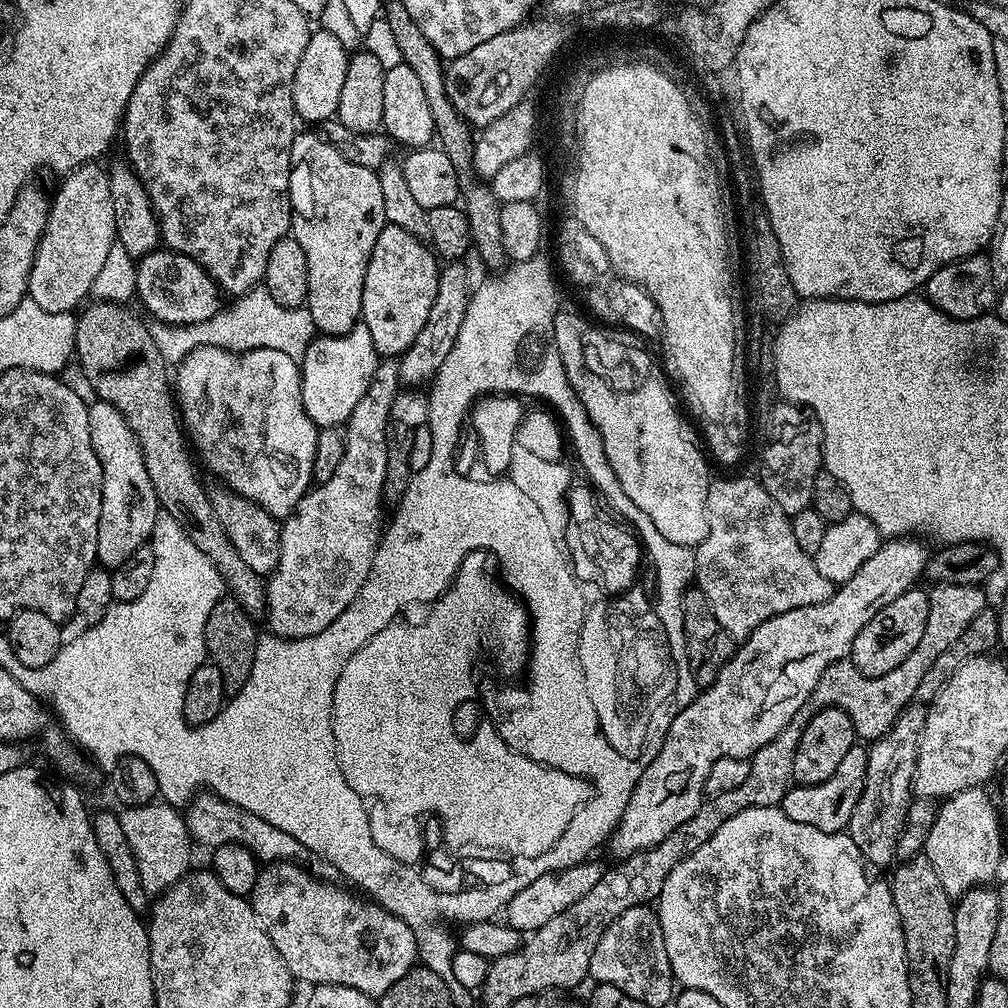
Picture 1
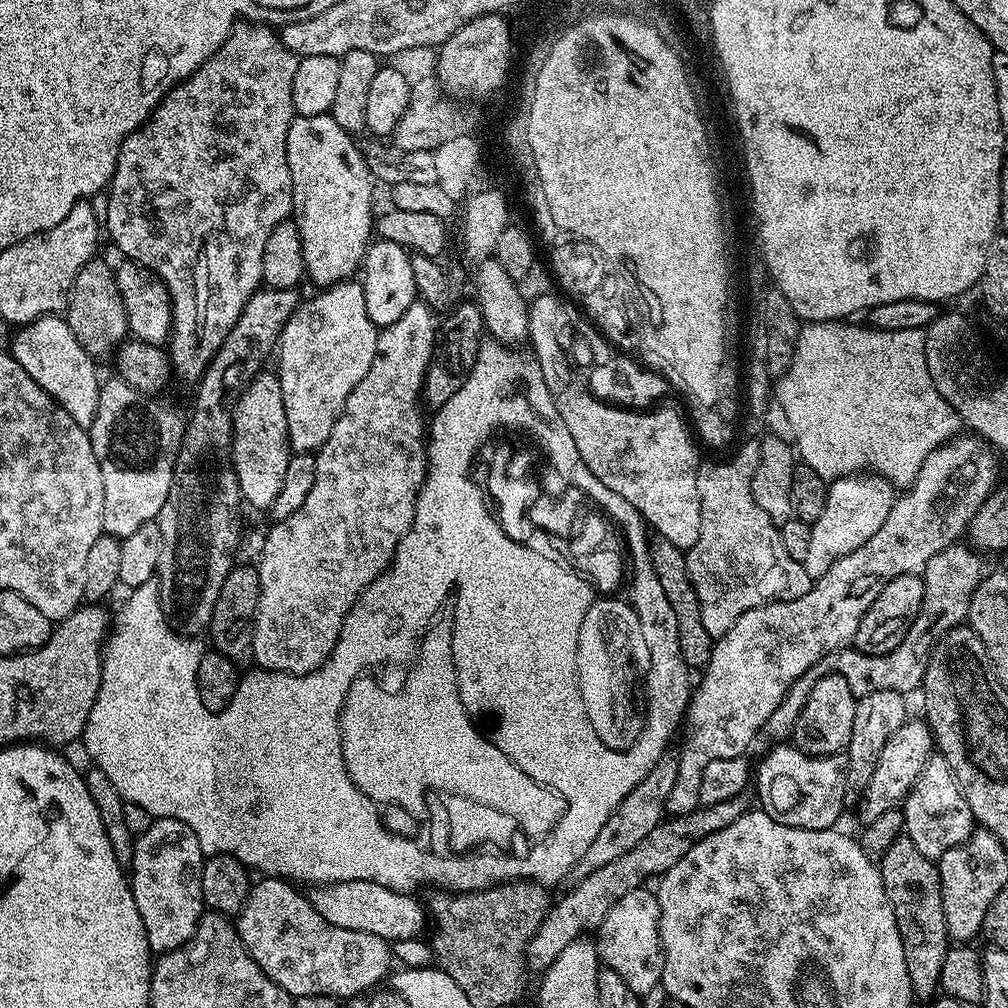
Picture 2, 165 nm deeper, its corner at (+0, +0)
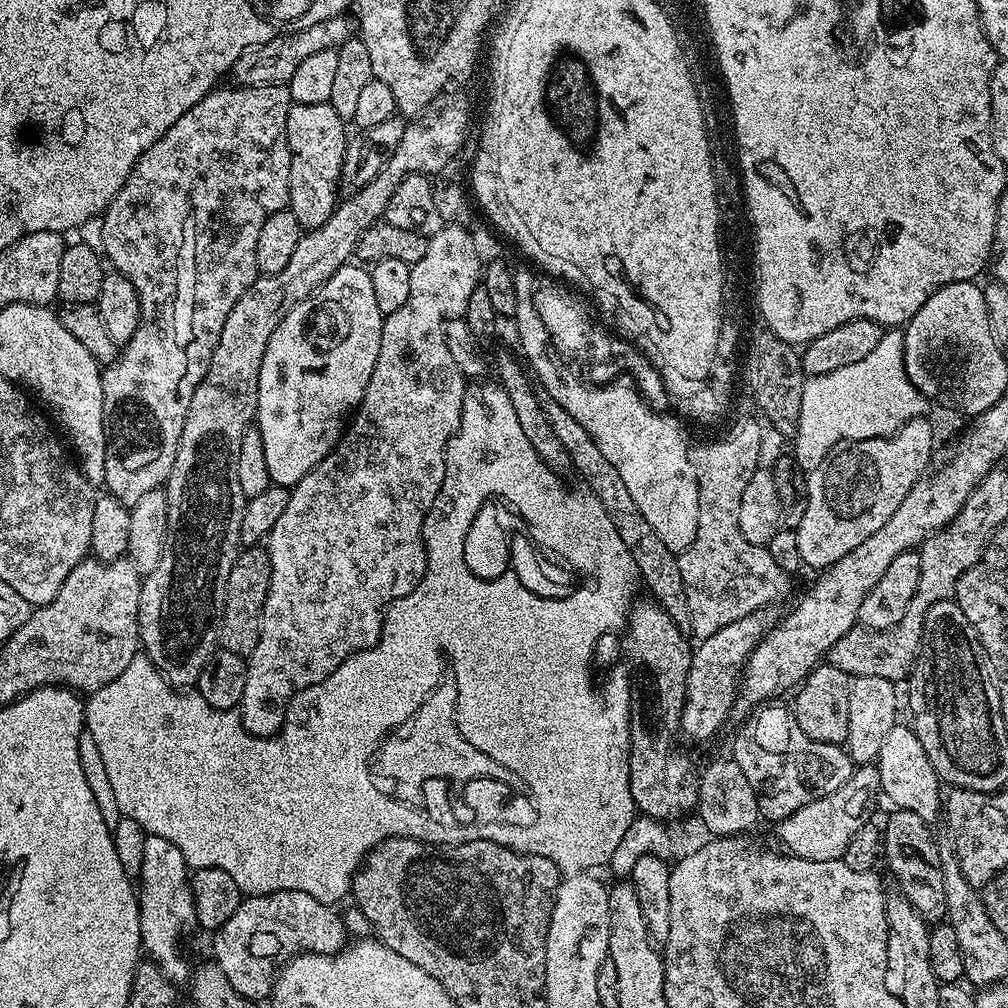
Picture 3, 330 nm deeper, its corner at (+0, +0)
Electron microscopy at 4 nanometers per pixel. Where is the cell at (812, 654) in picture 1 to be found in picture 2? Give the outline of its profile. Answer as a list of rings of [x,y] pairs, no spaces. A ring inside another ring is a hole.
[[[957,434],[953,436],[945,444],[938,446],[938,450],[934,450],[934,454],[929,454],[926,462],[922,462],[922,470],[918,470],[914,482],[908,485],[903,494],[897,495],[895,502],[892,503],[892,509],[890,510],[890,515],[886,518],[886,522],[882,522],[882,527],[863,546],[858,546],[858,550],[854,550],[854,554],[846,554],[846,558],[838,558],[838,562],[834,562],[834,566],[830,566],[830,570],[826,570],[826,574],[822,574],[817,578],[812,588],[806,590],[806,594],[802,594],[802,598],[783,600],[777,604],[767,604],[766,606],[758,606],[754,610],[746,610],[746,614],[742,614],[742,618],[738,618],[738,622],[734,622],[734,626],[730,626],[730,630],[726,630],[726,634],[713,643],[710,662],[702,670],[701,676],[704,677],[701,680],[699,677],[692,693],[692,698],[688,701],[686,723],[682,728],[684,745],[681,746],[680,752],[678,751],[676,756],[678,780],[674,782],[674,790],[670,790],[670,798],[668,799],[668,812],[671,815],[681,816],[682,814],[690,814],[696,808],[701,807],[700,787],[702,786],[702,770],[706,770],[706,766],[710,766],[712,760],[744,756],[747,753],[747,748],[751,749],[753,747],[756,733],[760,731],[760,727],[764,725],[766,718],[770,718],[770,714],[774,714],[774,709],[778,707],[778,702],[782,702],[786,690],[790,690],[790,686],[794,686],[795,680],[802,678],[802,674],[806,674],[806,670],[810,670],[810,666],[814,666],[814,662],[818,662],[826,654],[838,652],[841,648],[851,645],[855,641],[858,622],[862,622],[862,614],[866,614],[866,610],[872,605],[874,598],[878,598],[878,594],[882,594],[882,586],[886,586],[886,582],[890,582],[902,574],[921,575],[930,562],[930,558],[934,558],[934,554],[946,550],[967,533],[970,518],[974,518],[974,514],[978,514],[978,506],[982,506],[982,502],[986,502],[986,498],[992,493],[993,488],[997,487],[995,455],[997,456],[997,453],[992,445],[987,440],[981,440],[975,434]]]

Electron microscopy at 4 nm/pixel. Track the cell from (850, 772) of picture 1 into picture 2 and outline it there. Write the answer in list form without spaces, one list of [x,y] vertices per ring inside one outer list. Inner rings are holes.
[[[785,742],[769,747],[763,753],[760,769],[754,772],[754,788],[760,795],[759,807],[774,822],[782,822],[782,826],[794,826],[802,830],[826,830],[833,827],[844,808],[844,792],[848,788],[848,761],[843,755],[839,756],[807,756],[799,752],[791,743]]]

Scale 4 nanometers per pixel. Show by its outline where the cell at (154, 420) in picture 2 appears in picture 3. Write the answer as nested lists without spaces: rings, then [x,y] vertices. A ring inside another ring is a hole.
[[[287,84],[223,87],[217,86],[211,92],[207,92],[197,104],[186,110],[186,114],[182,114],[182,118],[178,118],[178,122],[174,122],[174,126],[170,126],[170,130],[166,130],[166,134],[162,134],[162,138],[158,138],[158,142],[150,146],[150,150],[140,155],[134,170],[130,170],[130,178],[126,178],[122,190],[118,190],[118,194],[102,213],[104,225],[100,228],[100,240],[104,243],[103,255],[107,263],[120,275],[125,276],[138,290],[140,299],[140,328],[134,332],[130,342],[123,345],[115,363],[107,365],[100,373],[106,434],[106,474],[103,487],[107,495],[118,498],[129,506],[136,504],[138,498],[145,497],[147,492],[155,492],[161,486],[167,485],[168,475],[174,466],[174,458],[178,454],[178,438],[182,438],[186,410],[190,410],[190,398],[194,398],[194,390],[198,390],[210,366],[214,346],[218,346],[222,326],[226,326],[226,318],[230,318],[234,302],[238,302],[238,298],[246,294],[246,290],[255,282],[258,275],[254,250],[258,250],[258,233],[262,230],[262,222],[266,222],[270,214],[278,214],[288,208],[290,146],[286,138],[286,118],[294,101]]]

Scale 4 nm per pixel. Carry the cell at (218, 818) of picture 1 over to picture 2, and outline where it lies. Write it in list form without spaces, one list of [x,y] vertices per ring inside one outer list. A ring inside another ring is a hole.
[[[338,882],[337,884],[325,884],[312,886],[306,892],[308,901],[330,922],[330,926],[342,926],[342,930],[362,930],[362,934],[378,934],[378,938],[393,942],[400,939],[414,939],[421,935],[426,924],[426,908],[415,899],[415,895],[406,892],[395,892],[386,886],[378,886],[378,882]]]

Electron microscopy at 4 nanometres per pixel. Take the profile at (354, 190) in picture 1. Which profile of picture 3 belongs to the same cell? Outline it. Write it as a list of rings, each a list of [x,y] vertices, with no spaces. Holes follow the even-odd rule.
[[[293,103],[290,114],[286,118],[286,138],[290,146],[290,198],[288,208],[298,218],[301,229],[311,230],[320,228],[332,211],[336,209],[338,195],[336,191],[342,188],[343,160],[347,152],[349,137],[344,137],[345,121],[327,104],[298,104]]]

